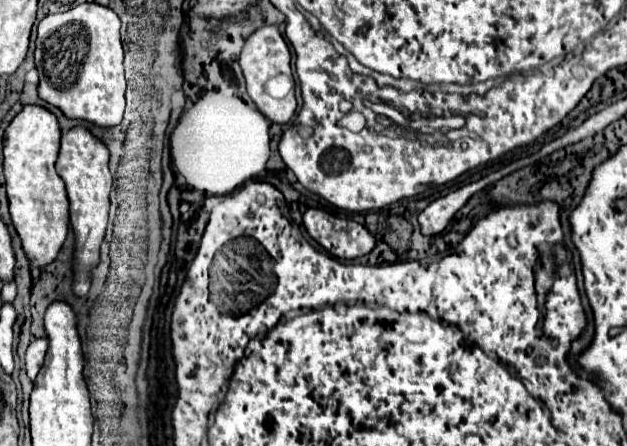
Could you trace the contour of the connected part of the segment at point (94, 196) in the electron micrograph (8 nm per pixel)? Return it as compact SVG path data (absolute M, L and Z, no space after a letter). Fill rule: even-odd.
M78 125L62 133L60 141L60 155L56 161L56 171L62 177L68 199L70 199L70 225L76 235L76 249L74 249L74 293L86 295L90 287L90 271L98 263L98 249L106 233L108 223L108 209L110 209L110 191L112 191L112 175L108 169L108 147L94 137L86 127Z

